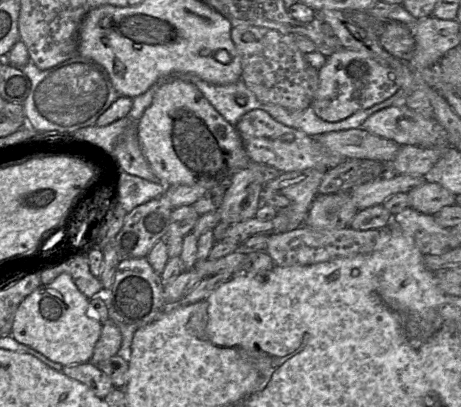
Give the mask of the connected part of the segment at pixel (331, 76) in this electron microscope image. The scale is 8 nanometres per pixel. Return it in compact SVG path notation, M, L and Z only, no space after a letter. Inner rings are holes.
M342 48L318 70L319 83L311 104L314 113L328 122L343 120L392 97L401 87L395 72L360 52Z

